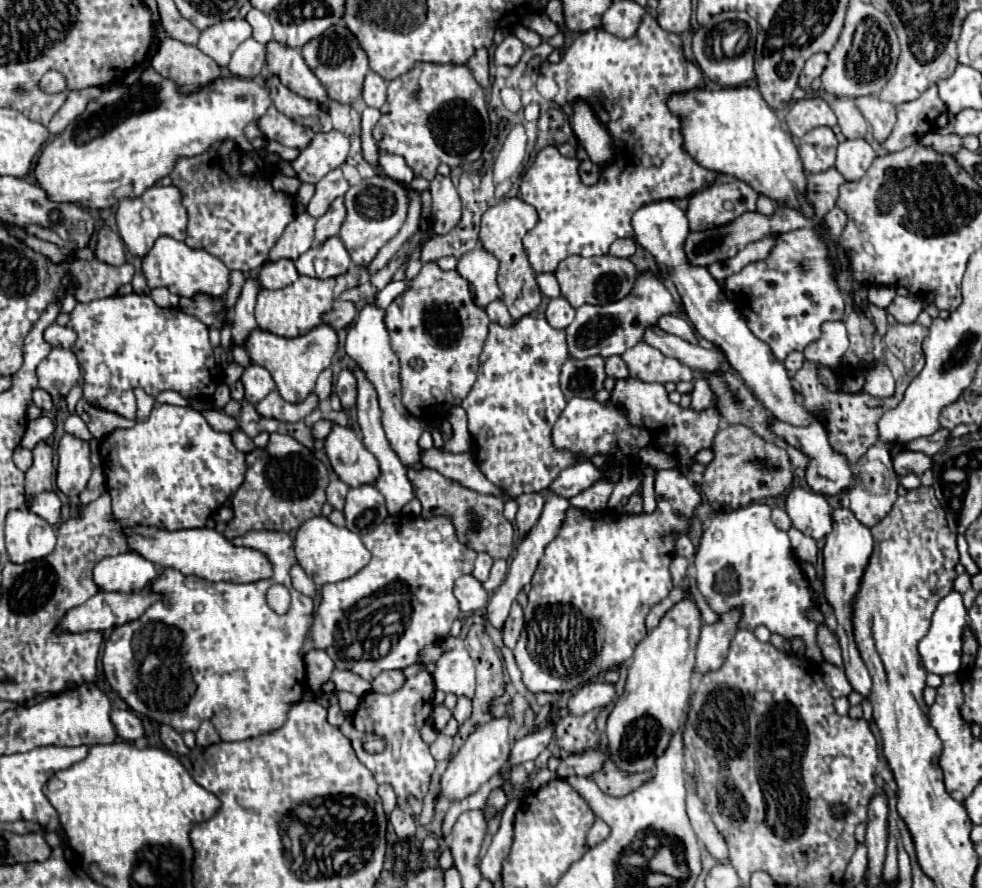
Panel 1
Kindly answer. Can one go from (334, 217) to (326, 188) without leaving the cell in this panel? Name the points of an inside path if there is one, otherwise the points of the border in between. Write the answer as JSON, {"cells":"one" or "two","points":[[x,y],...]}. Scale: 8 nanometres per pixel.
{"cells":"two","points":[[316,219],[320,218],[320,216],[323,216],[328,211],[328,208],[332,205],[332,202],[335,202],[338,198],[343,197]]}

